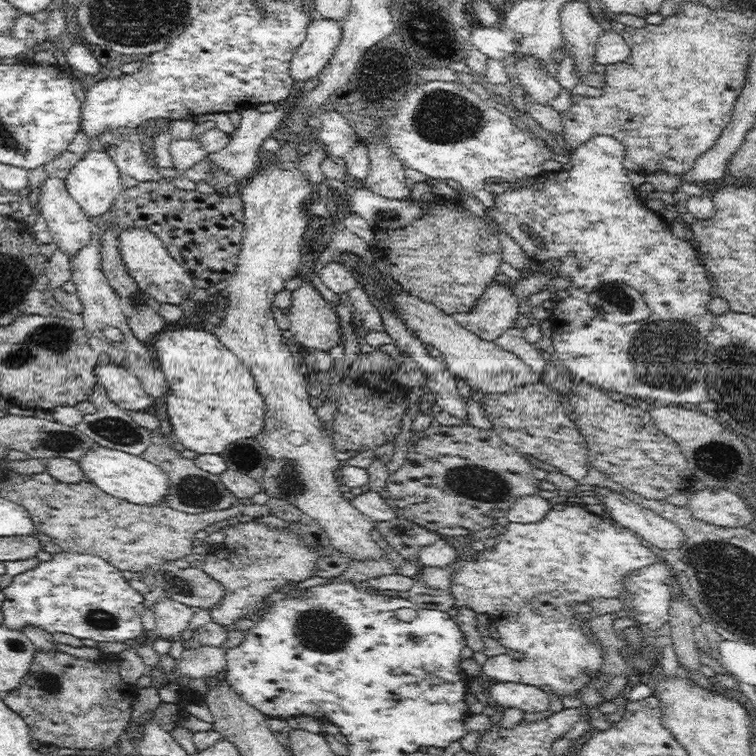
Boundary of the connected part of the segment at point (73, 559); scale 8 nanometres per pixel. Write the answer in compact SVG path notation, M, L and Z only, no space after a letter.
M62 551L53 554L50 560L40 561L30 570L17 574L8 588L3 589L5 598L2 602L3 625L10 630L24 631L26 626L37 626L50 634L71 634L84 640L90 638L102 645L117 644L125 640L136 639L143 631L142 610L144 596L128 584L119 568L112 563L92 554L74 551Z

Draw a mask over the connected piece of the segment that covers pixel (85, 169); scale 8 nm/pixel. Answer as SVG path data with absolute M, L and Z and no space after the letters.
M89 150L73 166L65 178L65 185L70 196L82 207L82 210L90 217L104 214L114 204L123 189L121 172L116 163L110 158L106 150Z

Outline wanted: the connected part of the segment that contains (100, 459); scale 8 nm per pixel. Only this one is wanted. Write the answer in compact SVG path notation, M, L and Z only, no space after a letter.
M107 446L92 448L79 463L83 475L91 478L96 486L116 498L126 500L140 506L156 506L164 503L170 490L170 479L160 468L139 456L127 454L125 451L110 449Z

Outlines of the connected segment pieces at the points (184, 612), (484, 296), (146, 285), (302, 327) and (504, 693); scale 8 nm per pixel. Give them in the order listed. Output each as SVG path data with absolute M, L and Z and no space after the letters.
M164 595L164 602L154 604L151 608L155 614L155 630L159 638L176 642L182 638L182 632L186 630L186 626L195 611L192 607L188 607L173 599L168 599Z
M500 276L487 286L470 312L455 312L451 316L479 338L496 341L506 330L516 327L518 302L512 286Z
M128 228L119 236L120 256L129 275L137 282L145 299L155 303L179 305L188 300L195 284L188 271L181 267L163 247L164 243L145 228Z
M305 282L304 286L292 291L291 294L288 319L290 320L289 330L294 335L295 343L299 343L306 349L324 352L343 344L341 320L339 320L333 305L316 290L316 287Z
M485 682L497 706L518 708L525 713L544 711L550 707L550 697L540 687L516 682Z

